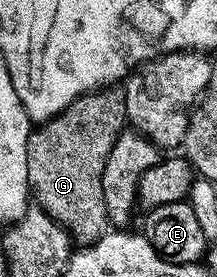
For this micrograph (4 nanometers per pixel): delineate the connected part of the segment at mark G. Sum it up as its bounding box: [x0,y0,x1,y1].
[26,87,127,247]

